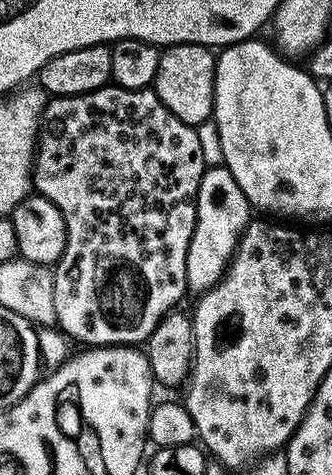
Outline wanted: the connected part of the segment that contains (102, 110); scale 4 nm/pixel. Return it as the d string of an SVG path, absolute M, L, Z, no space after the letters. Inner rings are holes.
M109 84L100 90L95 90L89 94L79 94L78 96L62 96L61 98L49 97L44 104L44 117L40 124L40 132L36 140L36 157L32 163L32 185L35 193L44 197L48 201L52 201L60 210L65 218L66 240L65 250L62 252L59 261L54 266L53 273L53 290L54 290L54 312L56 313L55 325L73 343L84 342L85 347L93 346L131 346L133 344L147 343L148 337L154 332L154 328L168 314L173 313L177 309L176 306L184 298L184 293L189 293L190 287L186 280L186 252L190 248L190 240L194 236L194 224L196 223L196 197L200 191L202 184L202 176L206 169L206 161L204 162L204 146L200 143L201 131L194 126L186 125L182 120L178 120L178 116L174 116L174 112L170 112L170 108L166 108L166 104L162 104L162 100L156 94L155 89L147 90L127 90L115 84Z

